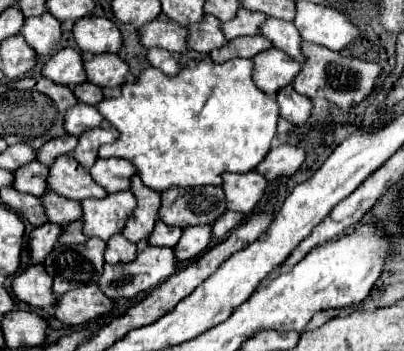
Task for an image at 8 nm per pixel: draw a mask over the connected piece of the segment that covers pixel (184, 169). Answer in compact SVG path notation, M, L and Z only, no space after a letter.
M232 59L222 65L214 61L198 61L196 67L182 69L176 77L168 77L154 67L148 67L140 73L136 83L122 85L120 97L98 103L98 111L120 131L120 139L112 145L104 145L98 155L104 159L122 157L132 161L144 185L154 191L170 187L222 185L222 173L246 173L256 169L276 137L280 111L276 99L256 87L252 81L252 69L252 59Z

